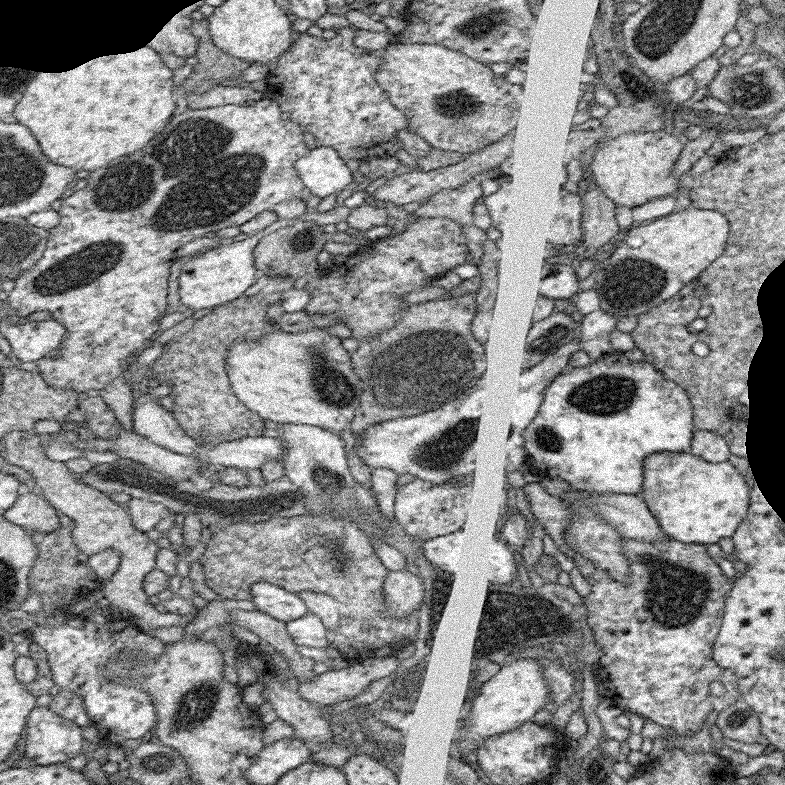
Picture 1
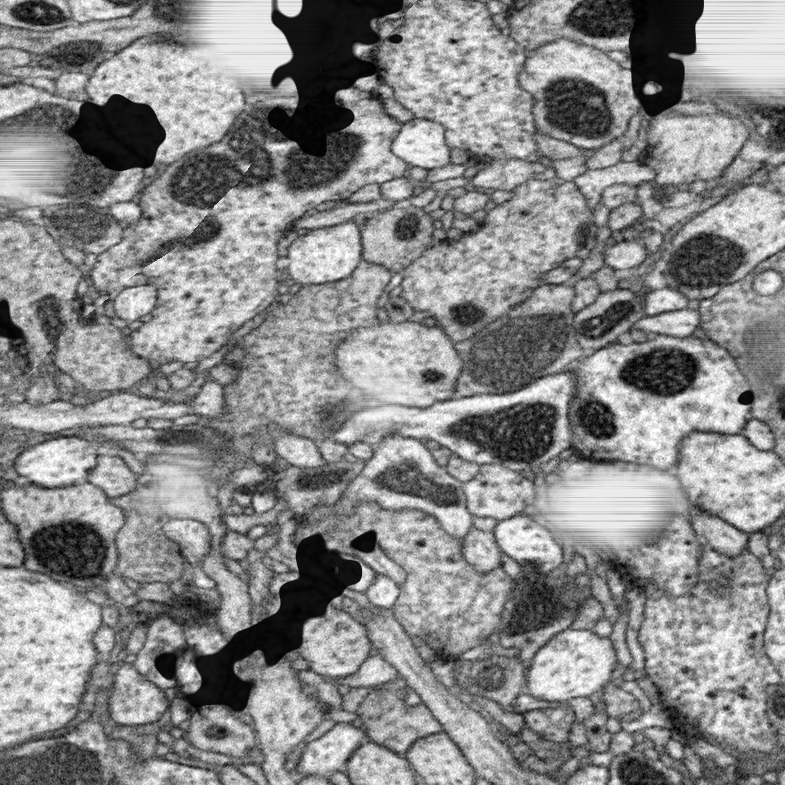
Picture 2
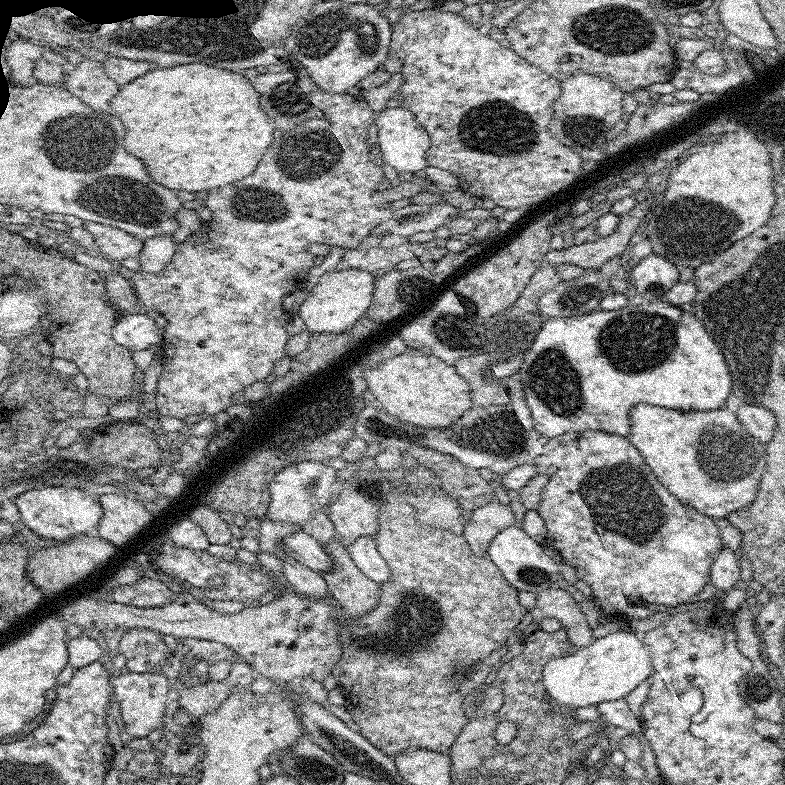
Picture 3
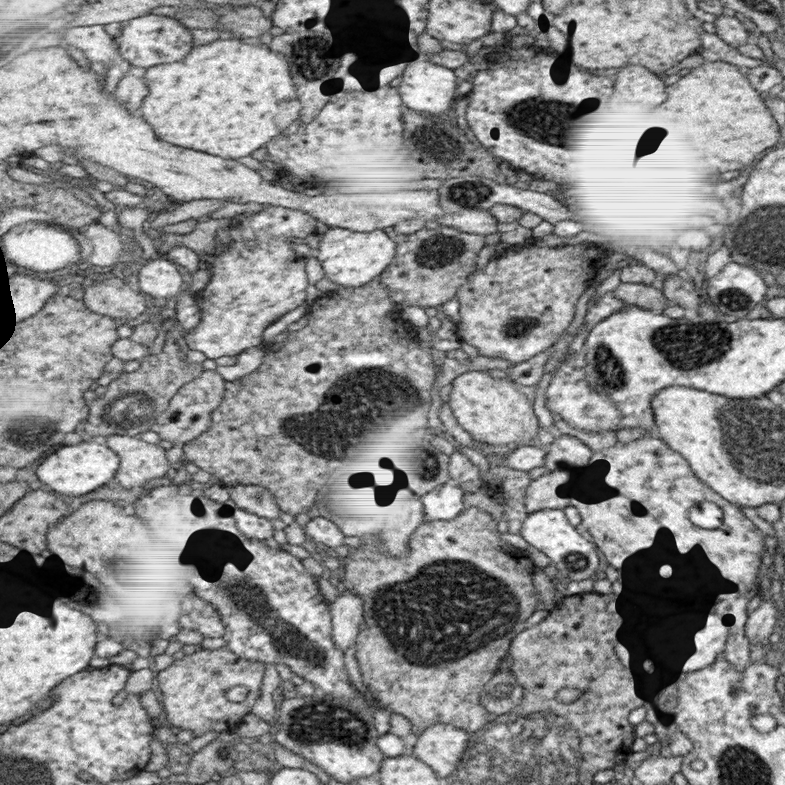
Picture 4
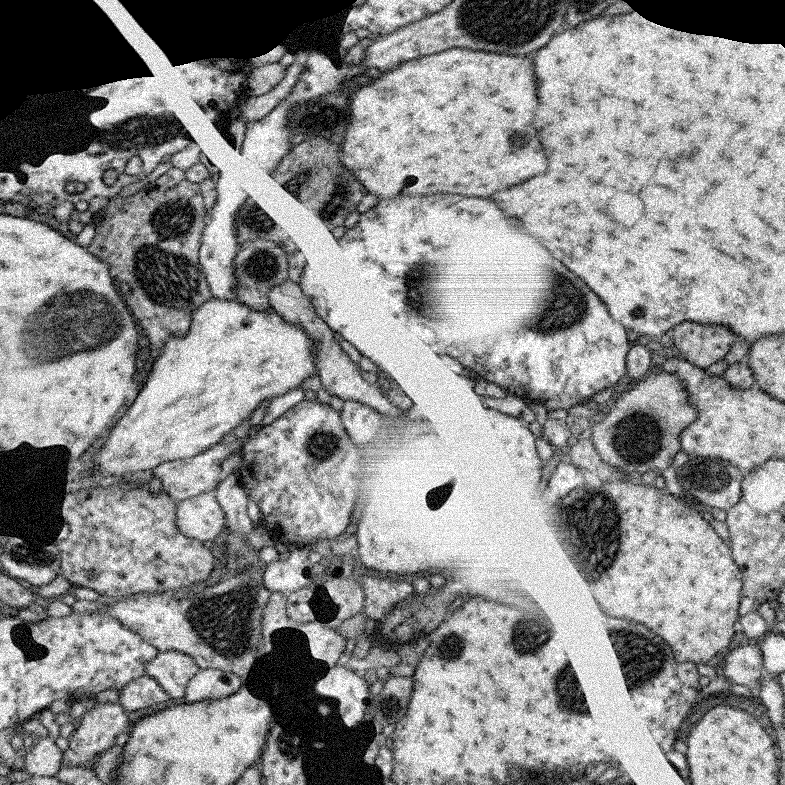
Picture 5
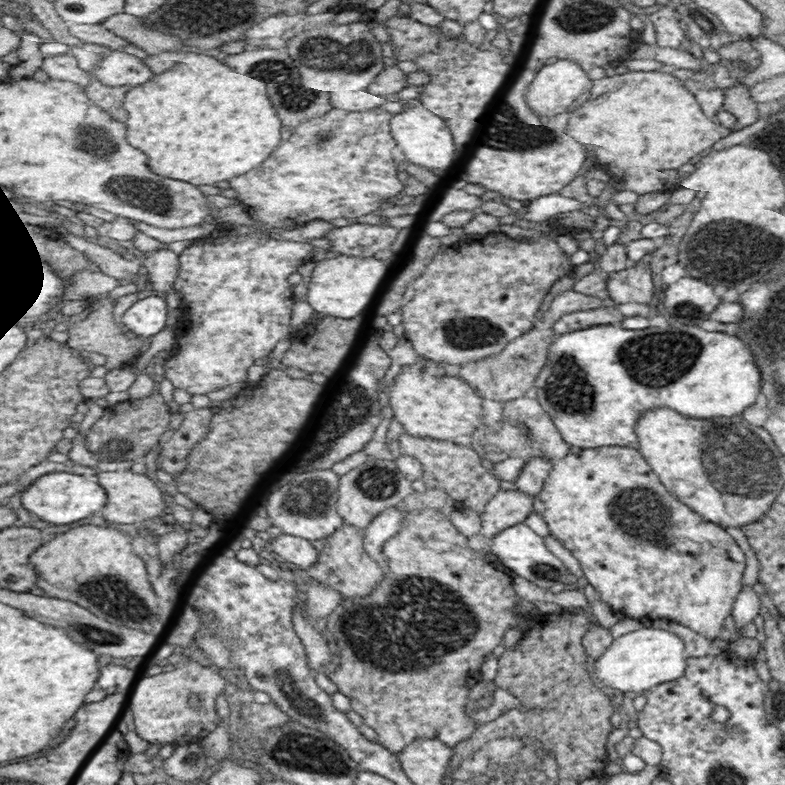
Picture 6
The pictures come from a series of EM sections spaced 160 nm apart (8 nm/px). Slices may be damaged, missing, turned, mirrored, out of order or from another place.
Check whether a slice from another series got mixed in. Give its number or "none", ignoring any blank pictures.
5

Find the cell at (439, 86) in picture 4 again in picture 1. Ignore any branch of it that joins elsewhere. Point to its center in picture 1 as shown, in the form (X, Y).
(323, 171)

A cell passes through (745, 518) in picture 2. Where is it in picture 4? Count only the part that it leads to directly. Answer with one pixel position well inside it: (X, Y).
(750, 453)

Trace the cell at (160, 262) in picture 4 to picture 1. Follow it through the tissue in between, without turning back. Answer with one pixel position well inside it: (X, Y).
(30, 341)

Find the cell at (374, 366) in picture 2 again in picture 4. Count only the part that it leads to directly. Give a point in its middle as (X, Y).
(488, 409)

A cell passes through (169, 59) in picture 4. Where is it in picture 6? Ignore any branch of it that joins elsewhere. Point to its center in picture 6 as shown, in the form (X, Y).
(119, 69)

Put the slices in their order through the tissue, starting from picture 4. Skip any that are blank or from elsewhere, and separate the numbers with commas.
4, 6, 3, 2, 1

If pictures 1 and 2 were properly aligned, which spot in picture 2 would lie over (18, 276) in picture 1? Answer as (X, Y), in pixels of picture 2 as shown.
(95, 260)

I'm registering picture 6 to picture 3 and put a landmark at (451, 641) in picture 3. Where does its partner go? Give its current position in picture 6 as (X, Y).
(455, 638)

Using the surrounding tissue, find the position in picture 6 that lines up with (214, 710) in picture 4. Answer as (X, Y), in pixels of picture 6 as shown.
(188, 729)

